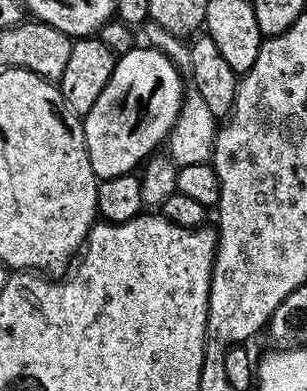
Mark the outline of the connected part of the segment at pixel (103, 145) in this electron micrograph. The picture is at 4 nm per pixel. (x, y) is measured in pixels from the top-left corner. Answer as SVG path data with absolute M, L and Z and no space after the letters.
M149 47L141 48L130 49L123 57L121 54L115 60L112 79L108 79L108 87L104 87L104 91L100 91L100 99L92 103L92 111L84 114L82 130L86 136L88 159L92 163L92 171L100 179L134 173L157 150L154 148L169 138L174 130L174 124L178 122L178 116L182 113L184 77L178 66L160 51Z

